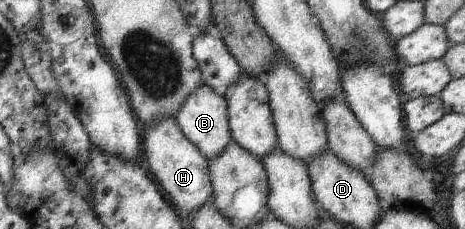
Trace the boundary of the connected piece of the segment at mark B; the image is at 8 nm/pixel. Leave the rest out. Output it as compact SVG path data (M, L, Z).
M203 84L188 99L184 99L184 103L175 117L182 135L190 143L194 143L194 147L200 151L200 155L206 161L212 161L214 157L222 155L222 151L226 151L226 147L230 147L230 143L234 143L230 134L227 109L224 97L217 95L210 87Z

